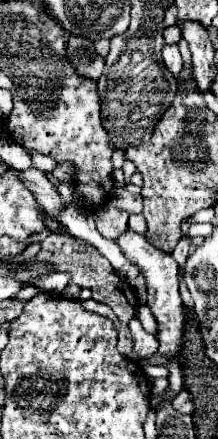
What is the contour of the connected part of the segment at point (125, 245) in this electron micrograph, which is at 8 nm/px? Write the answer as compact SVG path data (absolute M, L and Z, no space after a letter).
M126 230L116 242L126 258L138 262L140 272L146 278L146 284L148 284L148 302L146 304L158 322L158 334L156 334L156 338L160 342L158 352L166 358L176 358L182 348L182 342L184 342L182 338L184 338L184 320L186 320L184 308L182 308L182 298L178 292L178 264L174 262L174 258L170 254L150 246L144 240L144 236L140 236L132 230Z

